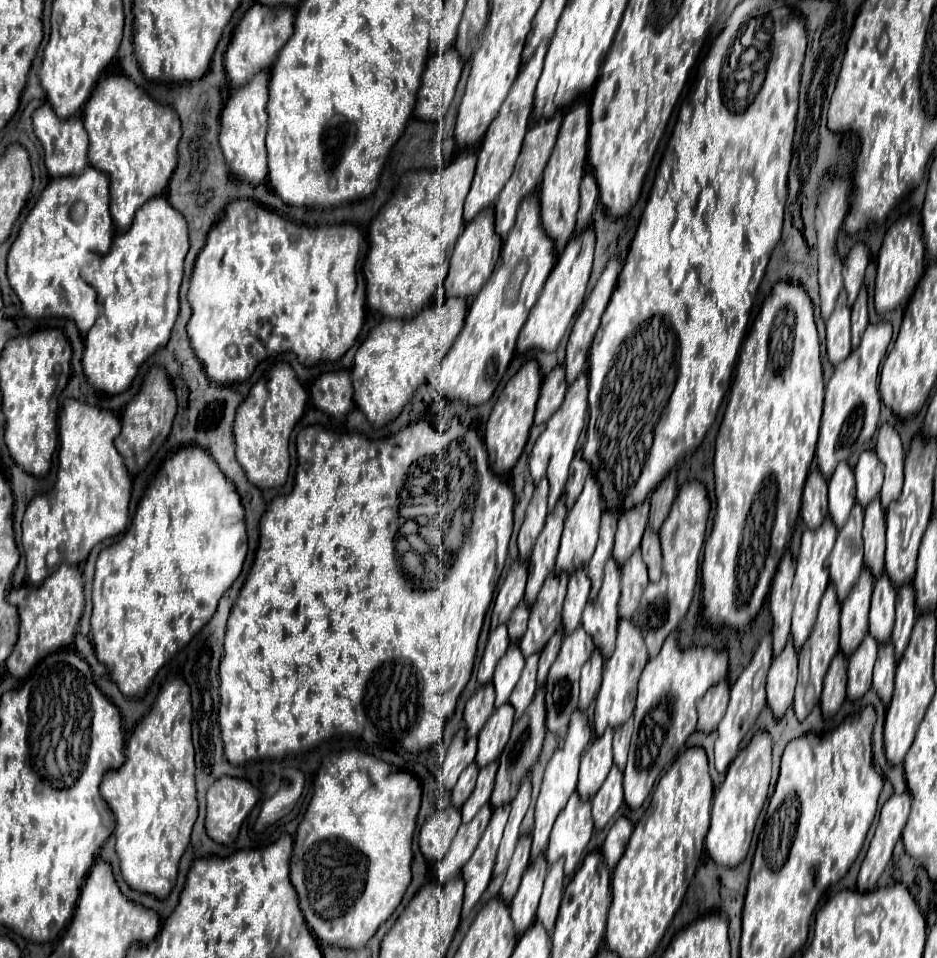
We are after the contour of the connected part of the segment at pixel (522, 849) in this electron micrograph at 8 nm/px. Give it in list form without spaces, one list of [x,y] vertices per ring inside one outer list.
[[[523,835],[515,847],[515,853],[511,857],[511,863],[509,863],[509,869],[507,869],[503,887],[501,887],[501,897],[505,899],[505,903],[511,903],[513,895],[519,887],[519,881],[523,877],[523,871],[529,865],[529,849],[531,849],[531,837]]]

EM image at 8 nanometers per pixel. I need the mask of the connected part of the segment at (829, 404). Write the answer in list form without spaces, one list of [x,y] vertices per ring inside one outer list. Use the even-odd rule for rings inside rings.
[[[879,321],[877,325],[869,325],[865,335],[861,337],[861,345],[849,353],[849,357],[835,365],[831,379],[825,383],[825,405],[821,417],[821,433],[817,441],[817,463],[819,471],[829,479],[839,461],[847,461],[865,441],[869,441],[879,423],[879,407],[881,399],[877,393],[877,373],[881,367],[881,359],[887,353],[891,341],[891,323]]]

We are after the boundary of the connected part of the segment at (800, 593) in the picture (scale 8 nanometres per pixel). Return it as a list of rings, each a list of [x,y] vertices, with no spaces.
[[[827,517],[819,529],[813,531],[805,531],[801,537],[801,547],[799,547],[799,555],[797,555],[797,569],[795,569],[795,581],[793,581],[793,595],[795,595],[795,609],[793,609],[793,625],[791,625],[791,639],[797,647],[797,651],[801,649],[801,645],[805,643],[805,639],[809,637],[815,617],[817,617],[817,607],[819,601],[825,593],[825,587],[829,583],[829,571],[827,571],[827,557],[833,549],[837,537],[837,529],[831,521],[831,517]]]

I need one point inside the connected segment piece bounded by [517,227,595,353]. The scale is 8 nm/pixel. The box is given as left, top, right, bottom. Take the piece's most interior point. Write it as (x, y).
(563, 293)

